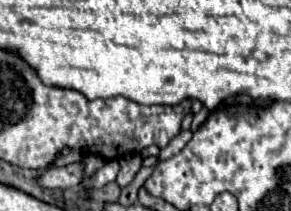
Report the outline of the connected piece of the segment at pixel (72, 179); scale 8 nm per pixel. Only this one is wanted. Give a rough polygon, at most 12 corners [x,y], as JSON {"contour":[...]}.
{"contour":[[80,164],[50,166],[36,176],[42,188],[70,188],[80,182]]}

